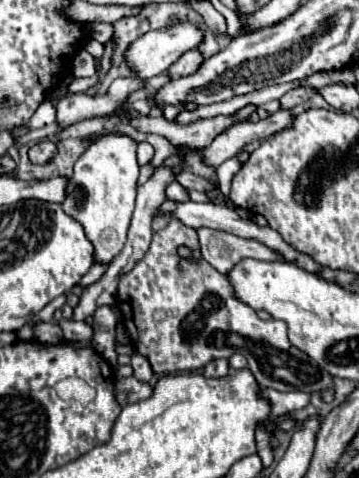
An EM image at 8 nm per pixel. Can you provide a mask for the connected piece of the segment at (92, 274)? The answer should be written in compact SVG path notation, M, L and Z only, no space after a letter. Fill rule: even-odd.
M92 266L80 280L78 280L78 286L88 286L88 284L92 284L92 282L96 282L102 274L104 274L104 270L106 270L108 266Z

